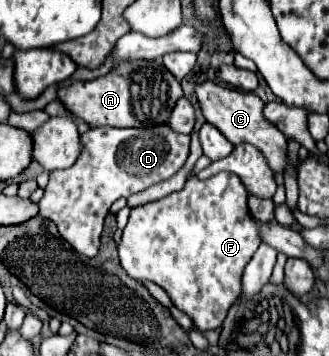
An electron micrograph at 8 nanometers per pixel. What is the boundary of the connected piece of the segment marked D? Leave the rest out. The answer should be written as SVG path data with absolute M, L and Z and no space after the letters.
M155 124L151 128L91 128L85 134L81 134L81 154L75 160L75 164L67 170L53 170L49 184L45 188L45 194L51 196L51 220L57 224L59 234L83 256L95 256L99 252L99 238L103 232L103 220L111 208L111 204L117 198L127 198L135 192L141 192L149 188L151 184L163 182L171 176L175 176L187 156L189 156L189 136L171 132L167 124Z

